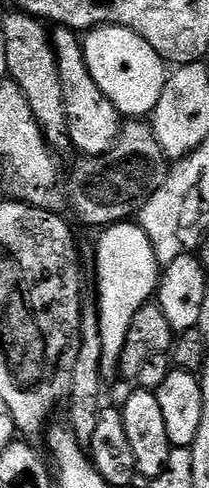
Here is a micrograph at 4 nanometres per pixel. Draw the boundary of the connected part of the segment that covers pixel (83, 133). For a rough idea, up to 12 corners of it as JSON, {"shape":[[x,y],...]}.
{"shape":[[56,26],[67,138],[104,155],[121,116],[85,65],[83,40]]}

